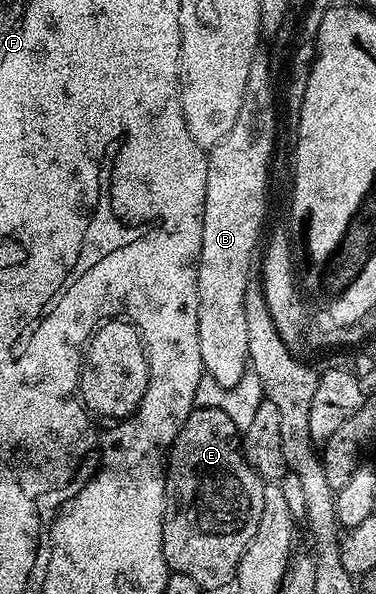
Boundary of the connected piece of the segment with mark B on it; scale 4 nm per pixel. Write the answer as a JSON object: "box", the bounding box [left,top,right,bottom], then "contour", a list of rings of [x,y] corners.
{"box":[196,51,276,389],"contour":[[[264,51],[253,55],[246,91],[242,95],[242,108],[238,120],[230,127],[218,144],[207,150],[206,203],[202,223],[200,262],[196,264],[198,279],[198,347],[202,347],[202,363],[207,376],[229,389],[238,384],[249,372],[248,344],[246,343],[246,291],[252,277],[252,256],[264,229],[264,216],[268,213],[268,164],[276,149],[276,93],[272,90],[272,69]]]}

